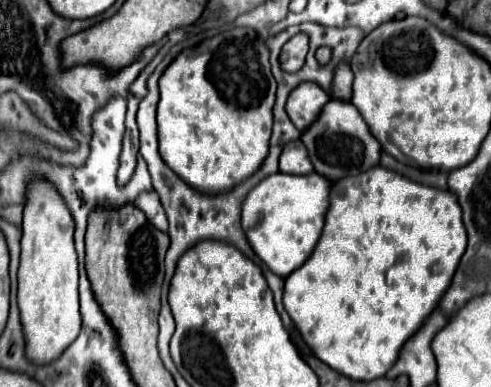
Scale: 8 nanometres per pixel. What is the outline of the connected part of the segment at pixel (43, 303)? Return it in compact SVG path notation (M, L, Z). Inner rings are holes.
M30 177L28 181L18 269L18 307L26 331L26 357L38 365L54 361L80 333L74 217L54 183L44 177Z

